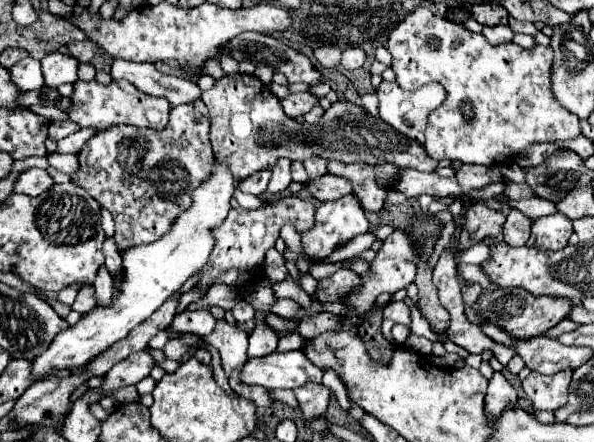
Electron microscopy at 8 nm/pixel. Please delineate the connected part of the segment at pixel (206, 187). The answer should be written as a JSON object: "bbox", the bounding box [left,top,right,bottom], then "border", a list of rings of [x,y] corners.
{"bbox":[33,161,235,379],"border":[[[215,161],[213,173],[203,185],[193,191],[191,207],[177,217],[173,227],[155,243],[137,245],[123,251],[123,283],[117,287],[117,295],[109,305],[95,307],[85,313],[73,327],[57,333],[55,341],[49,349],[33,361],[33,375],[45,379],[53,369],[69,369],[71,365],[87,365],[93,357],[107,351],[113,343],[129,335],[131,329],[149,319],[173,293],[181,289],[181,285],[201,271],[211,255],[215,245],[213,229],[221,225],[231,209],[229,199],[235,191],[233,173]]]}

